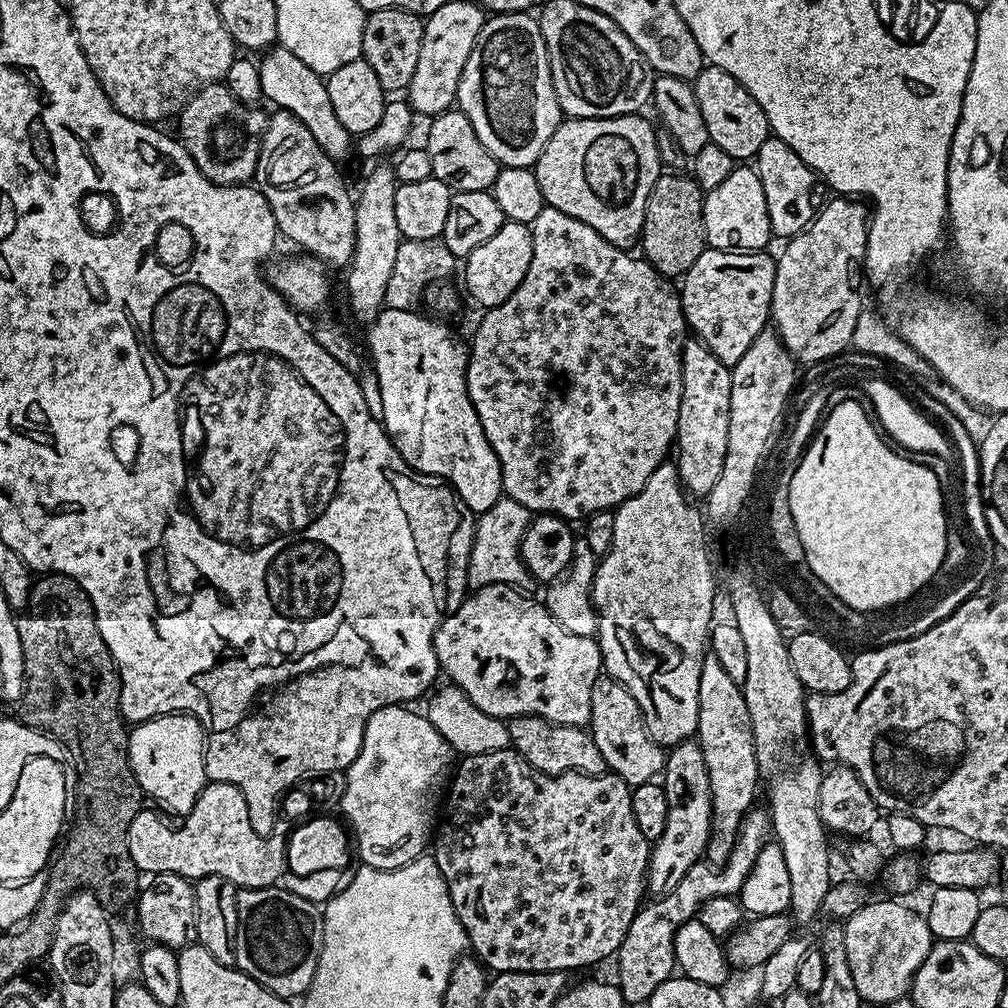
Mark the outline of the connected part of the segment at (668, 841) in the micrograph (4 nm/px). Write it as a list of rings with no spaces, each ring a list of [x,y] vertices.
[[[684,740],[667,749],[662,783],[668,799],[666,830],[662,830],[660,837],[651,845],[646,877],[647,891],[653,892],[653,897],[656,898],[674,890],[674,886],[682,882],[684,875],[694,865],[701,863],[708,846],[708,838],[712,834],[710,774],[706,774],[706,762],[702,758],[699,740]]]

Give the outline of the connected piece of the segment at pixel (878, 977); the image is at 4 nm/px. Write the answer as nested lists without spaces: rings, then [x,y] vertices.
[[[876,900],[873,904],[865,903],[855,914],[843,921],[843,926],[846,934],[846,958],[850,962],[850,974],[854,974],[854,986],[858,986],[861,1001],[892,1004],[903,996],[905,999],[909,995],[918,966],[926,962],[934,943],[927,919],[896,900]]]

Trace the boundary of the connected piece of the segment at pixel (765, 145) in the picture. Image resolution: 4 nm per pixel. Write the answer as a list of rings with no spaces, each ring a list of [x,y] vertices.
[[[769,135],[768,140],[762,142],[762,146],[757,150],[754,167],[762,182],[762,190],[766,190],[766,210],[770,214],[773,237],[796,236],[814,219],[818,211],[816,173],[806,162],[802,162],[802,158],[798,158],[798,154],[793,148],[786,146],[786,142],[782,142],[773,135]]]

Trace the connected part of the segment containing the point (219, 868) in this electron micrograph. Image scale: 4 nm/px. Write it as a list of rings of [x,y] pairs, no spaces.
[[[205,783],[177,832],[168,832],[160,821],[161,813],[156,812],[142,810],[130,822],[130,858],[134,858],[134,866],[141,873],[169,872],[186,876],[193,882],[203,876],[221,876],[237,889],[271,888],[285,875],[285,837],[257,834],[254,826],[250,826],[246,798],[233,784]]]

